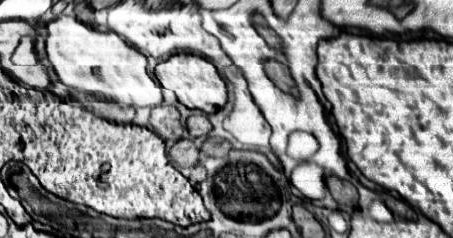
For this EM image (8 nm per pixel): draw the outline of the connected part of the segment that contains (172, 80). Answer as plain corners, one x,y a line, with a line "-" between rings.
197,54
171,56
169,60
163,60
157,64
155,76
163,88
175,92
177,100
191,110
201,110
207,114
207,94
211,94
213,100
221,100
219,94
225,94
225,104
227,104
227,86
219,76
217,68
213,66
213,62
207,62
203,56
197,56

